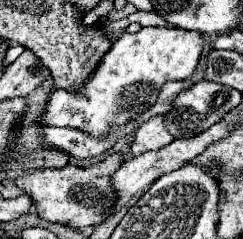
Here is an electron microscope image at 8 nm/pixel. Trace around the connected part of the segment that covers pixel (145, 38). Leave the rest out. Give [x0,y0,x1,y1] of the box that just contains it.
[40,27,204,137]

